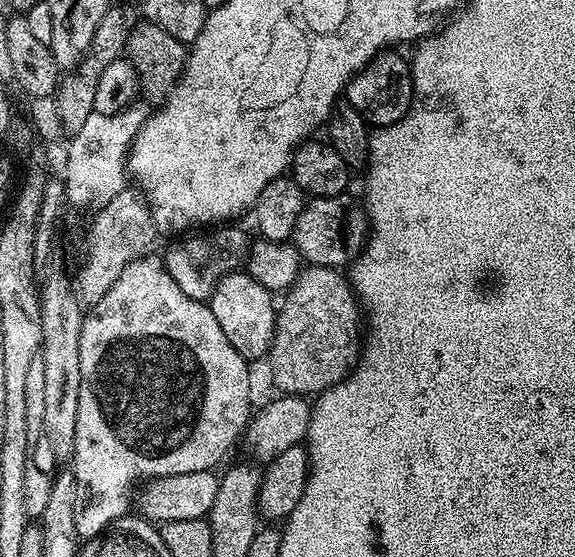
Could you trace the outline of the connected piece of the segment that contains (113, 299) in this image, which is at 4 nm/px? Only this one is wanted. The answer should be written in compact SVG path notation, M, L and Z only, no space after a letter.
M146 255L138 261L133 261L123 267L123 275L115 279L111 291L99 299L99 303L92 306L84 314L82 333L79 335L79 372L82 381L79 383L78 417L75 427L73 453L71 456L71 470L75 477L75 531L81 539L96 539L112 525L113 521L126 516L130 512L129 500L133 497L133 488L137 481L148 482L157 477L170 477L171 475L187 475L187 471L213 471L217 464L229 453L229 448L242 440L246 426L251 420L249 411L249 365L250 362L223 335L223 327L219 327L219 319L211 312L208 304L203 301L191 299L171 279L165 270L164 260L160 256Z

